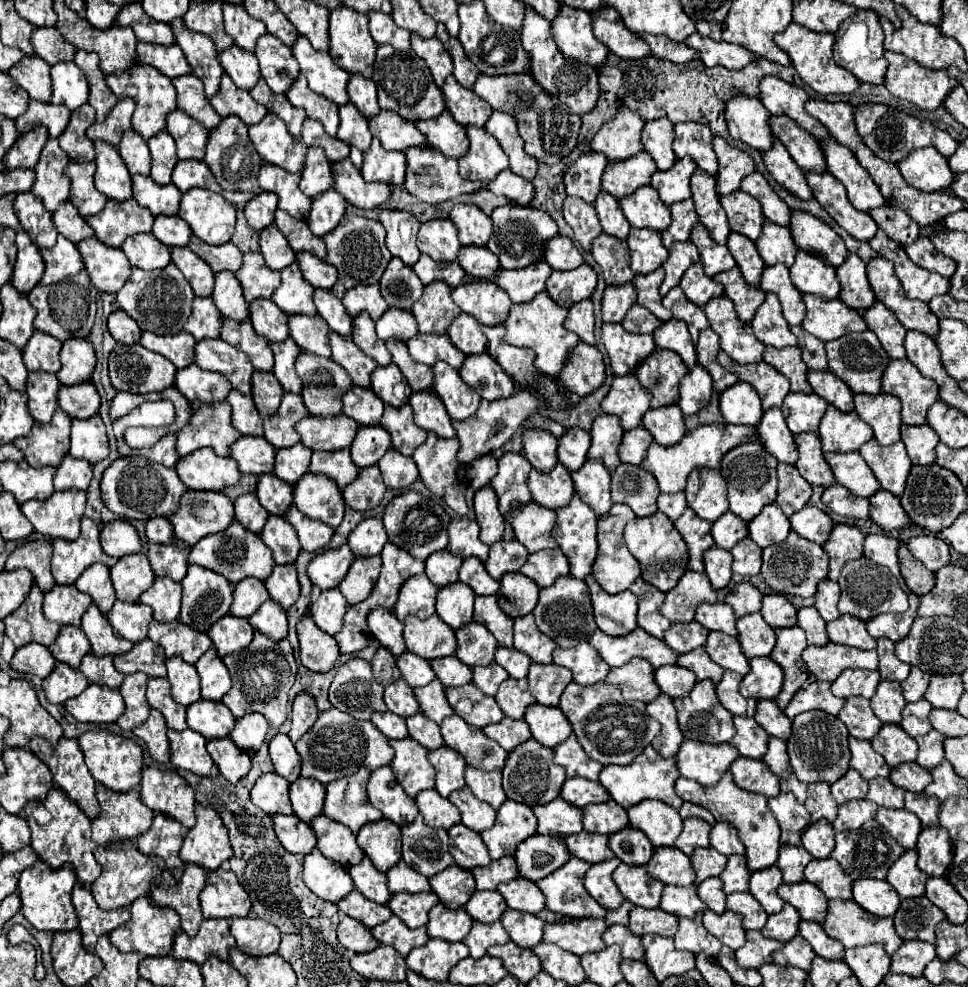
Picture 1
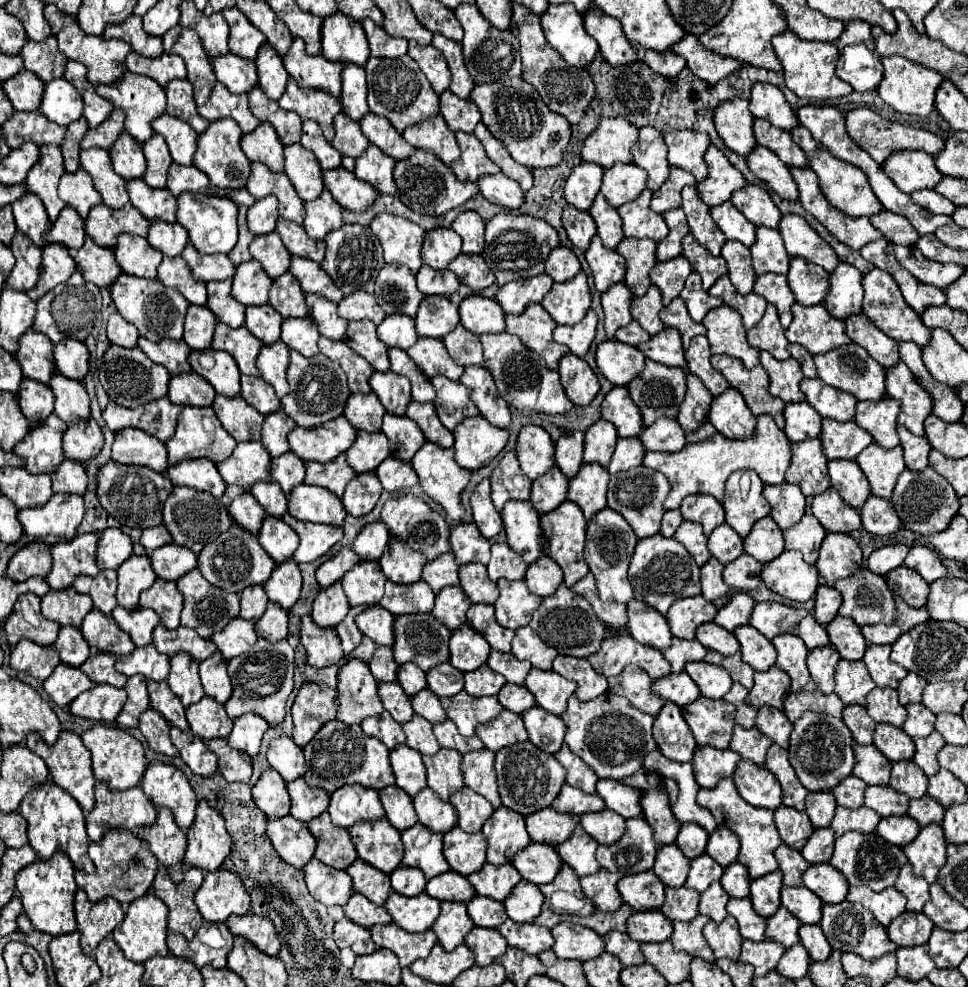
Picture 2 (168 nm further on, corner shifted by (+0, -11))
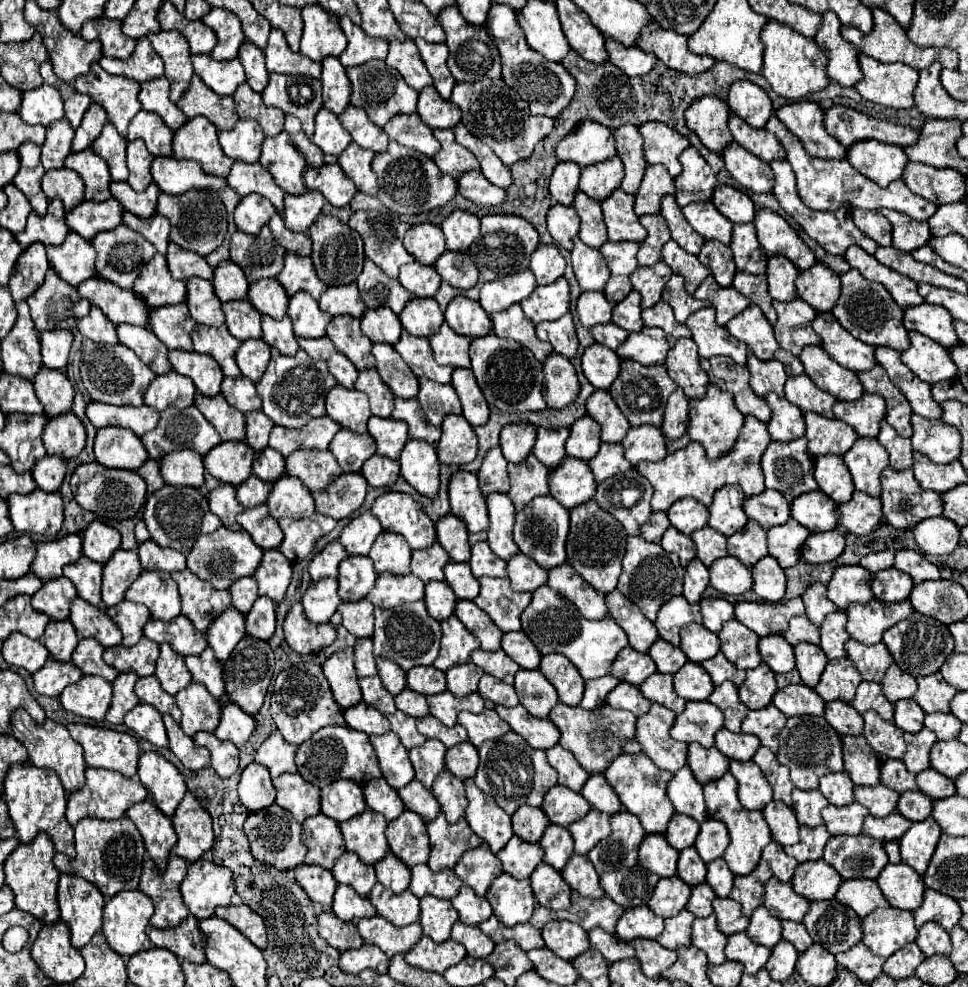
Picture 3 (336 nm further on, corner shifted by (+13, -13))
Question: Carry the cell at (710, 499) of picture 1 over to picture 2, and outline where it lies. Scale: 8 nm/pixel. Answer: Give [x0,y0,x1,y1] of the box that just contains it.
[681,494,725,536]

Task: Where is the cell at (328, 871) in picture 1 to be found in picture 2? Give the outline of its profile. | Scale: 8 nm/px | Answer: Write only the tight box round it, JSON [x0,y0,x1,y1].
[305,858,353,906]

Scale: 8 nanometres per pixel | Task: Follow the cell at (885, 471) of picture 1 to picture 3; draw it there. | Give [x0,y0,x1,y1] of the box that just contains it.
[844,438,888,496]

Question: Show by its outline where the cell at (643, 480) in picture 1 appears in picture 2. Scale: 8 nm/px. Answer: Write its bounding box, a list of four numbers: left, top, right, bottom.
[607,466,669,538]

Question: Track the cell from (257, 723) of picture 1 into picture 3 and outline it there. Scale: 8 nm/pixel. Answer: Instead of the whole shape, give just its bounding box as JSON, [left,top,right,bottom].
[214,698,256,746]

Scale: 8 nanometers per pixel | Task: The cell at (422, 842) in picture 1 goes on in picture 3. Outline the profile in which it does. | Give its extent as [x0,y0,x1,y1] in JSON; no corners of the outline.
[386,810,430,868]

